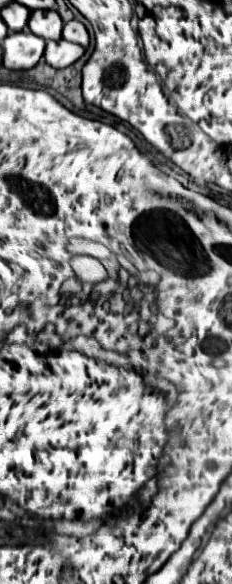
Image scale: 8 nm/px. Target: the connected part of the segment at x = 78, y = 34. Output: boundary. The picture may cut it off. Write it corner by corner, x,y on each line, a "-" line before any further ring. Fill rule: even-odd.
70,20
68,24
64,24
62,38
68,40
68,42
74,42
74,44
80,44
80,46
84,46
84,48
88,48
88,44
90,44
88,30
86,30
84,24
80,24
78,20

